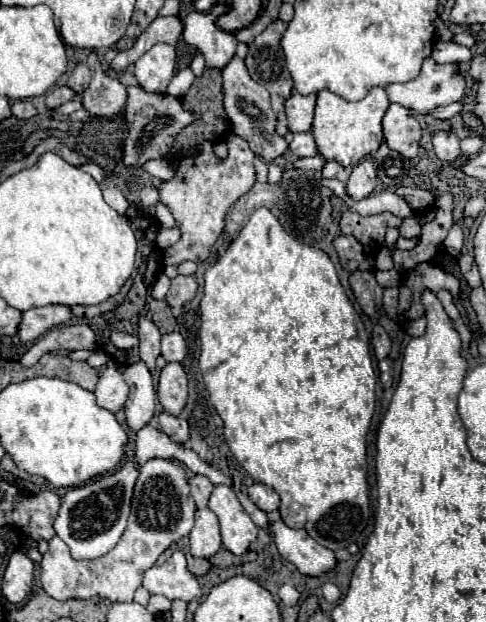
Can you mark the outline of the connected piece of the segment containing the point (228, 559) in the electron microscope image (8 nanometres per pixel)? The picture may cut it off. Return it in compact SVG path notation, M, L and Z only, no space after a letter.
M221 549L221 551L217 551L217 555L213 555L209 561L211 561L211 565L215 565L215 567L231 567L231 565L241 565L241 563L245 563L245 561L247 561L247 555L235 557L235 555L229 553L227 549Z

